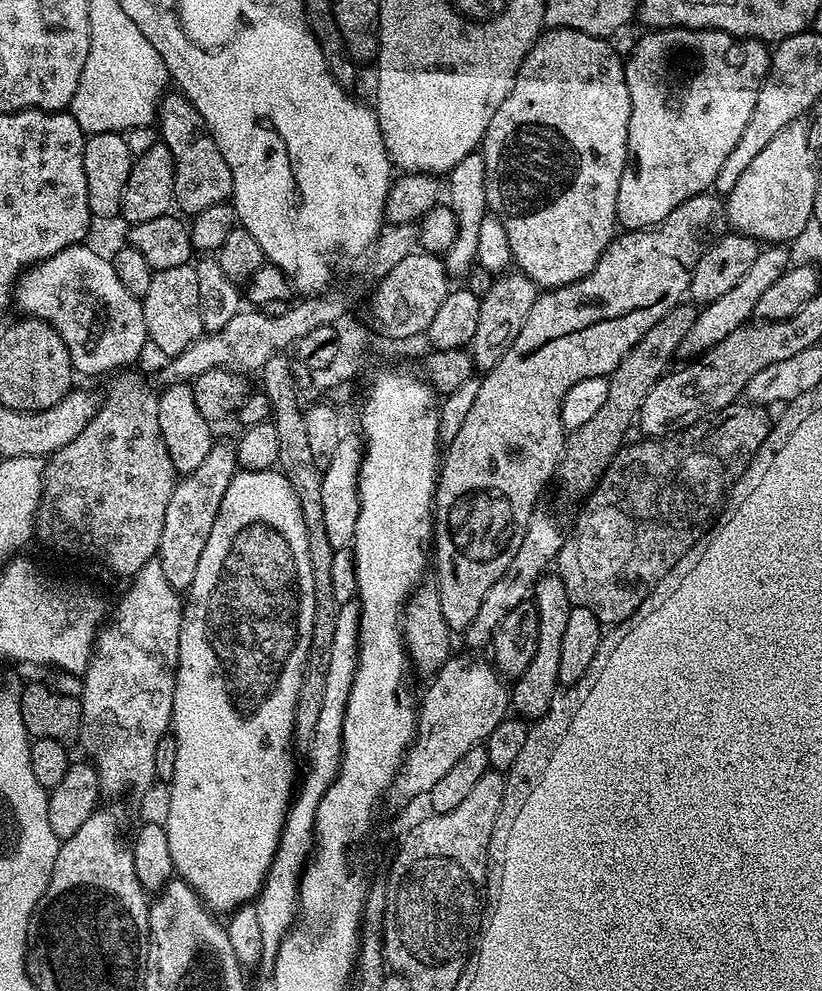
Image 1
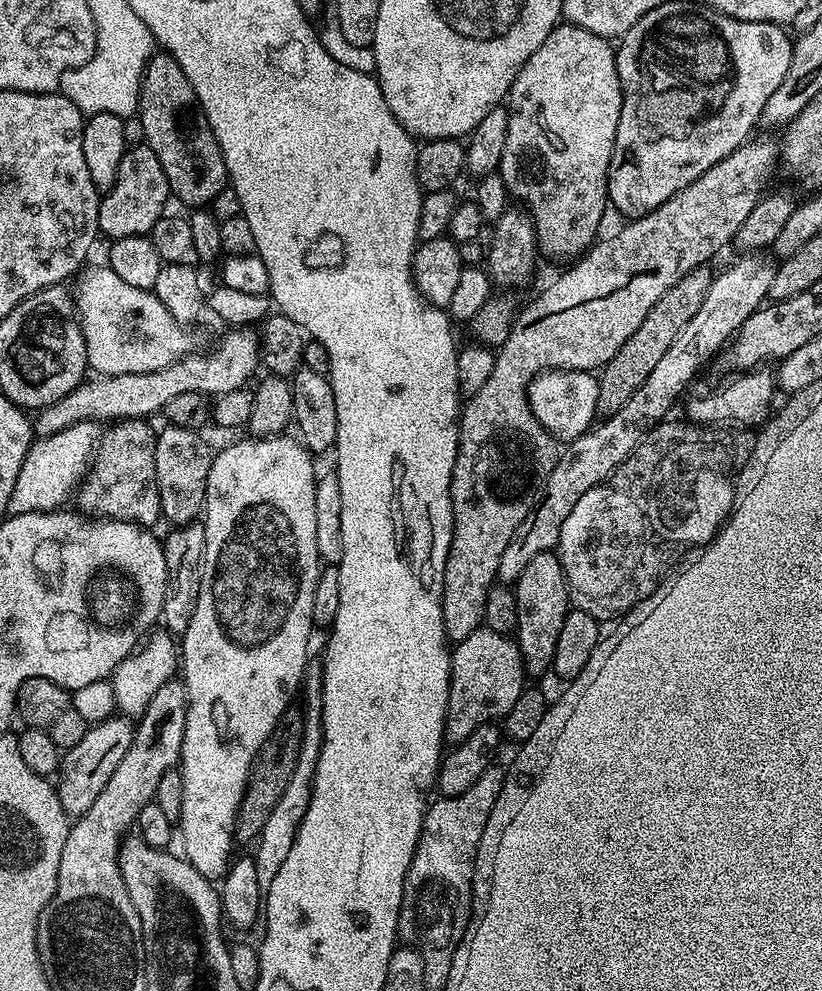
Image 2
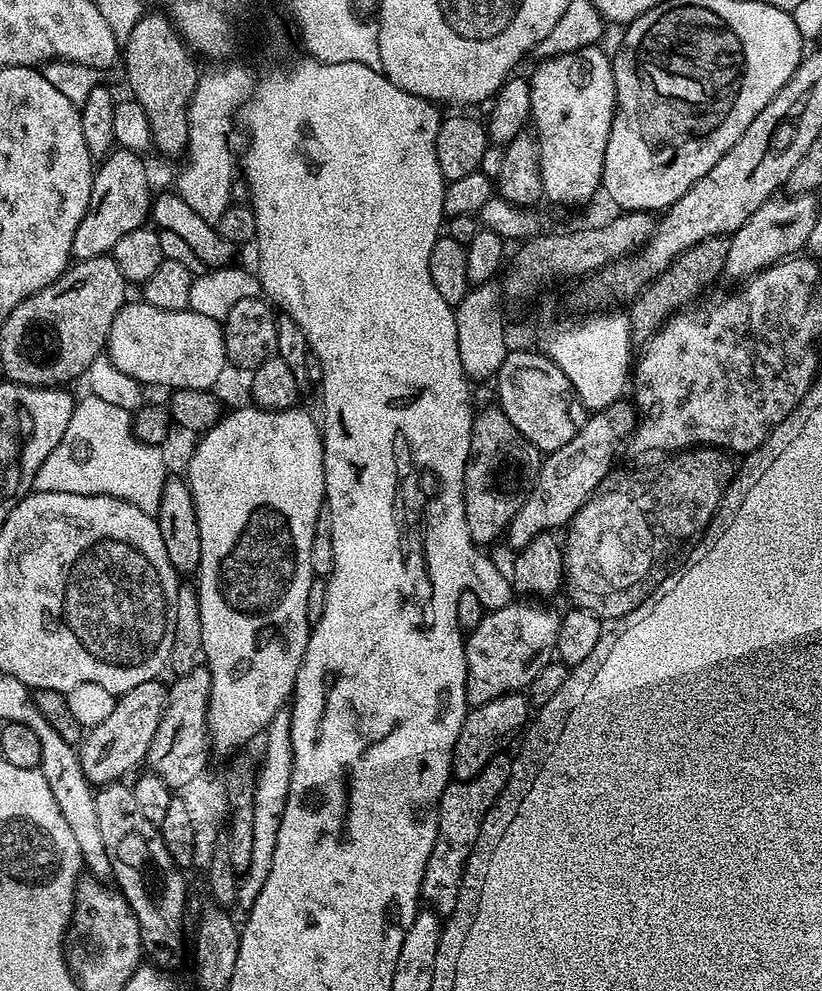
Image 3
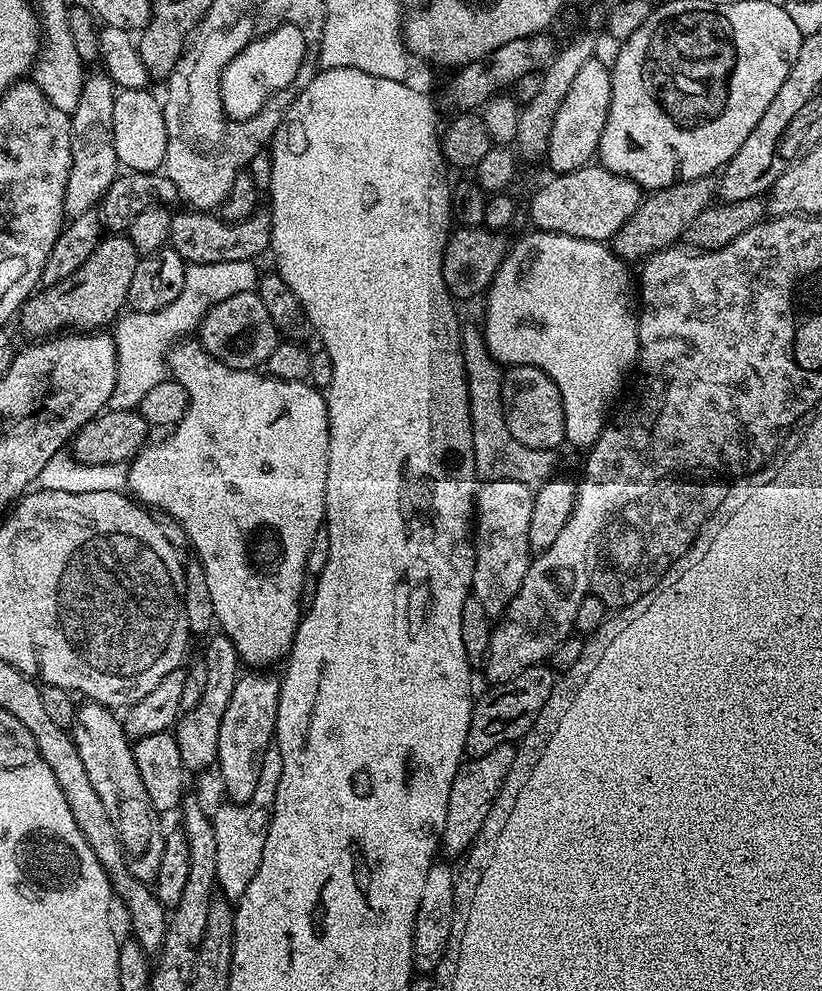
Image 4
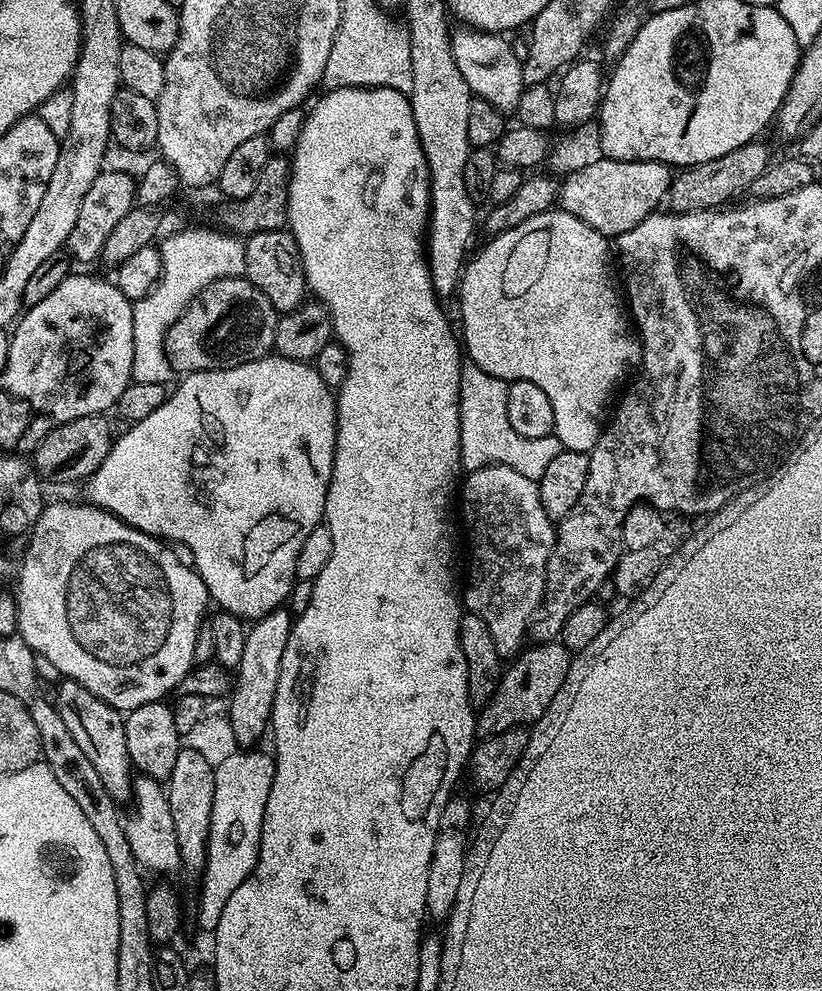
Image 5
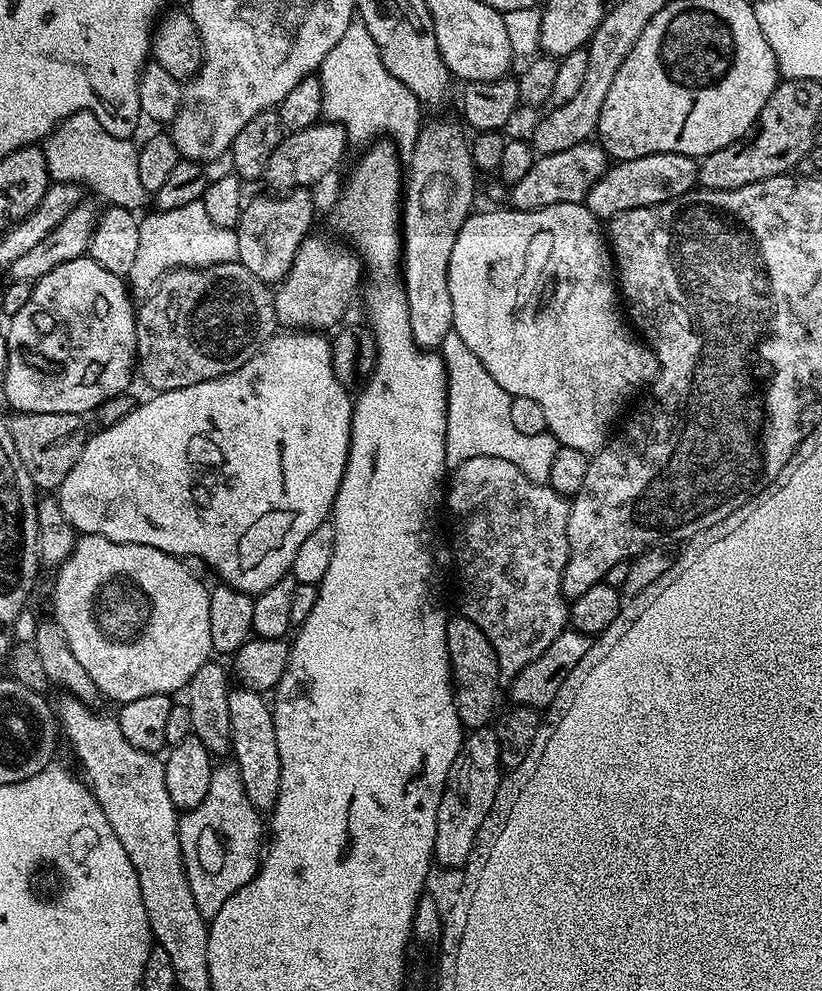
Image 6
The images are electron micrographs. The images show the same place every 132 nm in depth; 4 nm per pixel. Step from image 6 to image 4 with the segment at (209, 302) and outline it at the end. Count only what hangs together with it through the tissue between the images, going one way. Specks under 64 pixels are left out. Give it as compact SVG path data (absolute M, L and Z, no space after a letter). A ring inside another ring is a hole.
M255 291L234 294L234 298L215 304L200 321L198 339L211 356L226 366L250 372L267 365L270 354L277 346L278 333L266 306L262 306L259 291Z

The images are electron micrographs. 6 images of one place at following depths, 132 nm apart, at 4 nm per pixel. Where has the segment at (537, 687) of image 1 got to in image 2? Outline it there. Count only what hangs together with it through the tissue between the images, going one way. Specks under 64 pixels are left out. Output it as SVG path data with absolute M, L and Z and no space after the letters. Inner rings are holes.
M555 551L537 554L522 570L514 585L516 598L516 627L514 639L520 645L524 671L529 677L540 676L552 667L558 634L570 609L568 583Z

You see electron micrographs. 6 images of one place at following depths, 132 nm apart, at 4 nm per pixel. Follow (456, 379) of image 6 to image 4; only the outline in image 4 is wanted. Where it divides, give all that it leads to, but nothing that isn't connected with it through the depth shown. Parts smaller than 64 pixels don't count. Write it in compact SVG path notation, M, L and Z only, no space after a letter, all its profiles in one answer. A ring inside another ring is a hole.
M465 323L461 327L460 345L464 348L464 373L468 383L470 426L474 438L474 462L477 477L513 480L522 482L527 488L533 490L539 488L541 484L557 475L557 453L551 448L534 450L522 446L522 442L518 442L514 434L510 434L502 402L505 369L490 354L479 323Z

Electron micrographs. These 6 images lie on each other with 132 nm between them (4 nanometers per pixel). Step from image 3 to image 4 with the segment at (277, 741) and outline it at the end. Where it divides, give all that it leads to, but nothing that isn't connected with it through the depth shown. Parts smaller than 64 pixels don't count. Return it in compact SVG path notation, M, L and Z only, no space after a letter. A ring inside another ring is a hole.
M275 746L269 747L264 759L264 769L258 782L258 790L254 790L252 799L246 804L224 802L216 810L212 819L214 834L218 838L218 870L216 883L219 895L229 902L238 902L242 894L246 894L246 886L250 886L250 878L258 870L262 862L262 850L266 846L268 823L272 821L272 803L278 790L278 782L282 778L282 758Z

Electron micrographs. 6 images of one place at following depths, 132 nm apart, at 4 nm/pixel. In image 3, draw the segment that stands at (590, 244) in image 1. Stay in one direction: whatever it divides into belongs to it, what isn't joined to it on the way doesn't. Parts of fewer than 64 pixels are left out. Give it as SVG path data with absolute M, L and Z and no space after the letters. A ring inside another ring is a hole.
M593 46L579 48L570 54L554 56L550 60L539 61L535 66L536 73L530 76L530 117L531 127L534 129L536 140L540 143L540 173L542 174L542 186L544 187L544 200L552 204L584 204L595 192L601 191L602 166L606 158L606 142L610 142L610 126L616 113L616 87L614 86L614 74L612 73L612 60L603 52L603 47Z

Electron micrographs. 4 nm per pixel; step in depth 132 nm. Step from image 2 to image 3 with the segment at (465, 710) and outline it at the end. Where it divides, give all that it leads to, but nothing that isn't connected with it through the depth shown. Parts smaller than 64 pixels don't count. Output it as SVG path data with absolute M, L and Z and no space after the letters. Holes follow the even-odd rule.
M513 602L501 609L485 611L482 622L467 633L466 694L469 705L485 704L487 700L502 698L511 692L523 693L542 668L554 660L561 613L543 608L543 603Z

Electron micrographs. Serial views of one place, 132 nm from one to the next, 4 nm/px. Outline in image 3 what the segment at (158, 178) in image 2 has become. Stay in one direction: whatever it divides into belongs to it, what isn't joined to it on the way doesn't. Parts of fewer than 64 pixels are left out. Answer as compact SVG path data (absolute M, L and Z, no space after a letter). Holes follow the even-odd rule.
M119 146L112 149L103 160L99 161L92 178L92 193L86 214L74 234L72 255L76 260L89 260L95 256L111 253L115 246L130 230L138 230L149 223L154 191L148 185L148 168L144 165L145 157L138 152L131 152Z

